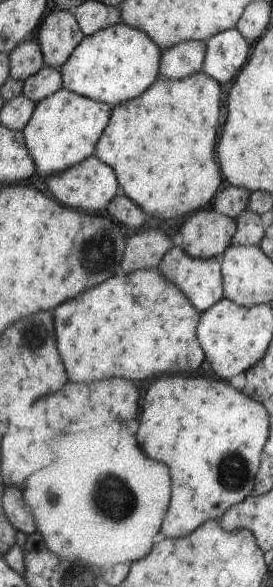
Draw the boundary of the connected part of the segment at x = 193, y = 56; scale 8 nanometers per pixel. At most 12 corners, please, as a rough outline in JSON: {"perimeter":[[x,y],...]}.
{"perimeter":[[186,41],[162,55],[163,78],[202,70],[206,45]]}

